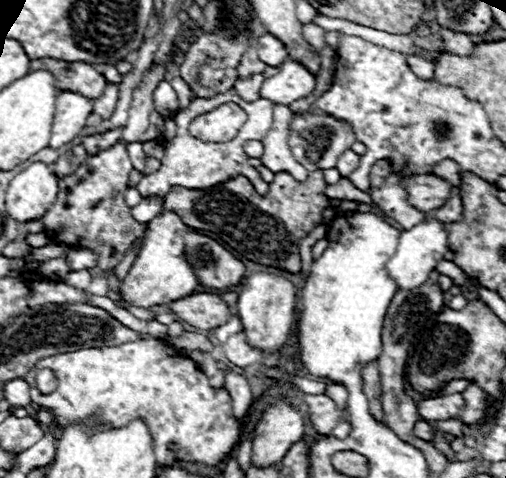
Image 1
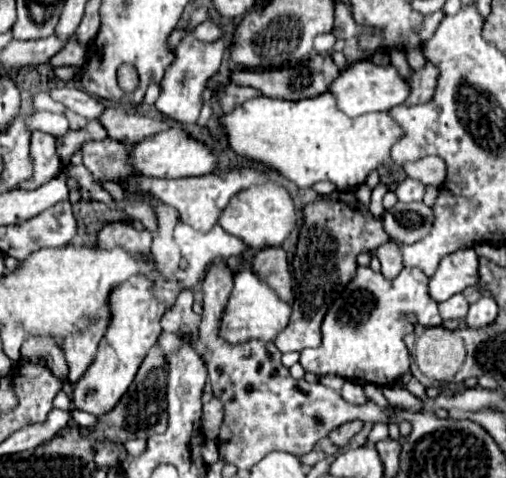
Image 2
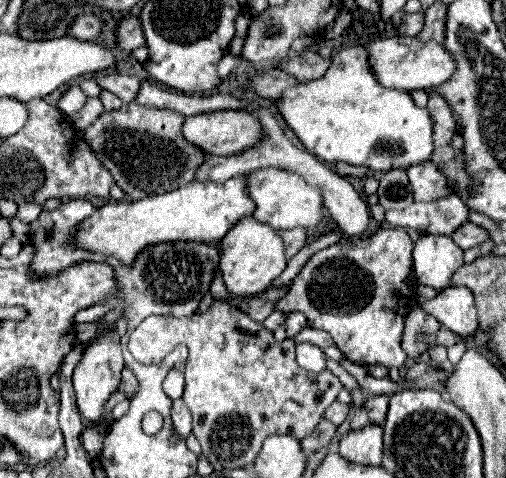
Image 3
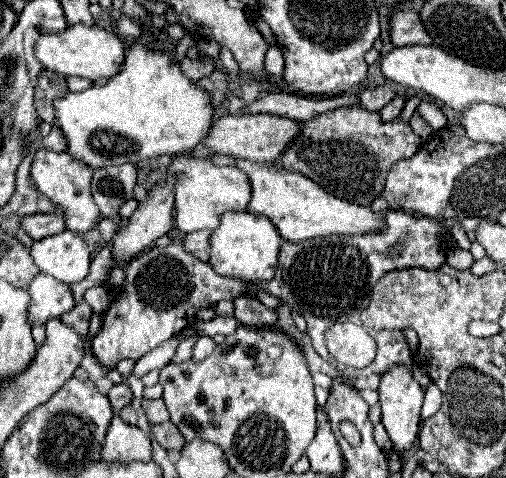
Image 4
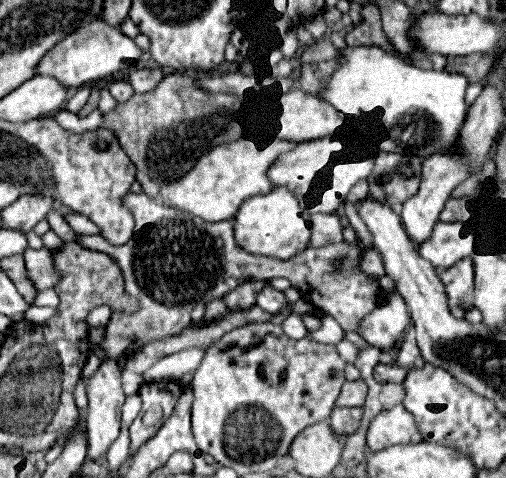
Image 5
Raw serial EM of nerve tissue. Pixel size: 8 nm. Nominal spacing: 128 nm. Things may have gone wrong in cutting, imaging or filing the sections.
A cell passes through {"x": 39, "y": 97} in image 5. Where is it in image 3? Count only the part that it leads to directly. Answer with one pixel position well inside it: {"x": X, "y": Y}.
{"x": 4, "y": 118}

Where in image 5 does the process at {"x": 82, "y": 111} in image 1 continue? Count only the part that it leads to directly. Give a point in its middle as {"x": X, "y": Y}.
{"x": 395, "y": 426}

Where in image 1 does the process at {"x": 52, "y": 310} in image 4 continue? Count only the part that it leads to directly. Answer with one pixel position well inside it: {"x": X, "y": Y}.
{"x": 270, "y": 51}

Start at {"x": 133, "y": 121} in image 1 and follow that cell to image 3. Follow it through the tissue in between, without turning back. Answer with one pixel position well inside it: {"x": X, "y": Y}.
{"x": 312, "y": 358}

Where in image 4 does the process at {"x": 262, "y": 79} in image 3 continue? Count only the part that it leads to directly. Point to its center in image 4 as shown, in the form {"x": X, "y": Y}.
{"x": 215, "y": 85}

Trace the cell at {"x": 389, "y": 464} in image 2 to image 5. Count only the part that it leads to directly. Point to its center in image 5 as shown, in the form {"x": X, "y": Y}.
{"x": 383, "y": 374}

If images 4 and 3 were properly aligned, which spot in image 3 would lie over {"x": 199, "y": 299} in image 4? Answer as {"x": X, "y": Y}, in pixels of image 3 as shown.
{"x": 303, "y": 301}

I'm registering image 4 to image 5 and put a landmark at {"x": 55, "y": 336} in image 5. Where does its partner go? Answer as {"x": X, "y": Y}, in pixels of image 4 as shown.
{"x": 451, "y": 355}

